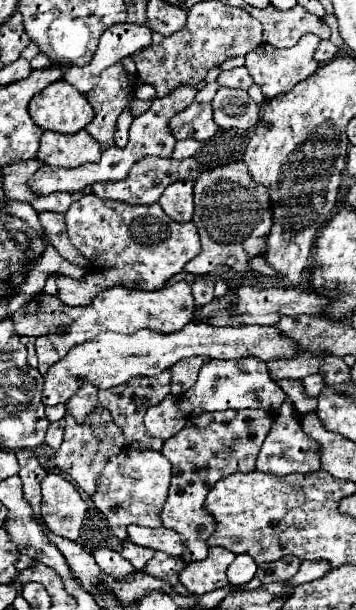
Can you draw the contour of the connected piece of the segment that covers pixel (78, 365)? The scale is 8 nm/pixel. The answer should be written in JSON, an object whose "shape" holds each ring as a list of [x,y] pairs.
{"shape":[[[190,323],[178,333],[154,333],[150,329],[140,329],[132,335],[120,333],[102,333],[96,339],[76,345],[70,353],[50,367],[44,375],[44,405],[66,403],[80,387],[82,381],[90,381],[98,389],[110,389],[130,381],[132,377],[152,377],[164,369],[170,369],[176,361],[202,355],[208,359],[240,359],[240,357],[258,357],[260,361],[294,357],[296,345],[286,339],[278,329],[262,325],[240,325],[240,327],[214,327],[208,323]]]}

